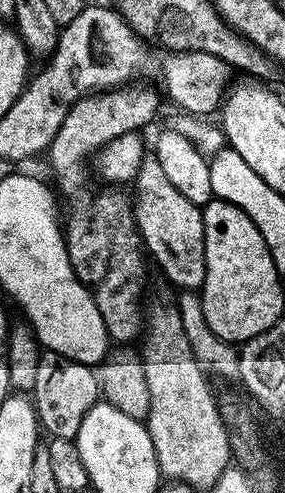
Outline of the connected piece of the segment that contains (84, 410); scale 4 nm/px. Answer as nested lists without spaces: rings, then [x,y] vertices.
[[[43,350],[36,365],[36,385],[32,392],[34,408],[43,432],[55,439],[77,440],[80,425],[88,417],[88,409],[99,402],[98,376],[95,368],[72,361],[55,351]]]

